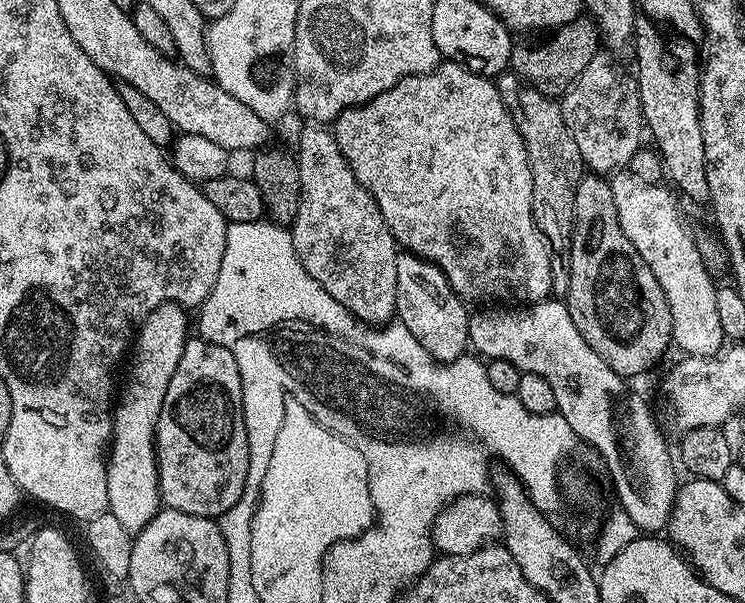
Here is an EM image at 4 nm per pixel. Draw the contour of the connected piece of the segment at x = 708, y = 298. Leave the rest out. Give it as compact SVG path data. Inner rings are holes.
M627 170L615 173L610 183L622 234L634 242L634 250L642 254L642 262L650 266L650 274L658 278L658 286L662 286L662 294L666 294L672 319L672 344L692 358L715 356L726 344L722 322L718 318L718 284L712 281L715 280L713 273L702 262L702 254L698 254L696 236L688 233L680 217L673 189L664 188L663 183L642 182Z

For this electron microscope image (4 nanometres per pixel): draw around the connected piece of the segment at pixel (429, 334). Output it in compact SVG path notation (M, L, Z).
M401 251L396 258L398 266L398 286L396 287L395 319L418 338L422 350L441 364L448 364L465 355L469 347L468 317L470 308L456 295L448 284L446 274L429 260L416 256L412 252Z

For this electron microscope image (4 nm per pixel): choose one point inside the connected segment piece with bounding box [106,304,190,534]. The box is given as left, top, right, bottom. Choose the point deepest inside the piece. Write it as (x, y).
(132, 480)

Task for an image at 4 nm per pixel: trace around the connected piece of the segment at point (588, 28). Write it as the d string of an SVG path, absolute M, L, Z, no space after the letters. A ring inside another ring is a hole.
M581 18L563 24L562 27L549 31L545 40L537 44L531 44L531 39L520 38L513 43L511 71L515 72L521 80L525 80L532 88L538 89L542 94L553 98L563 97L571 88L572 83L590 66L590 62L602 48L600 29L596 27L596 21L591 18Z

